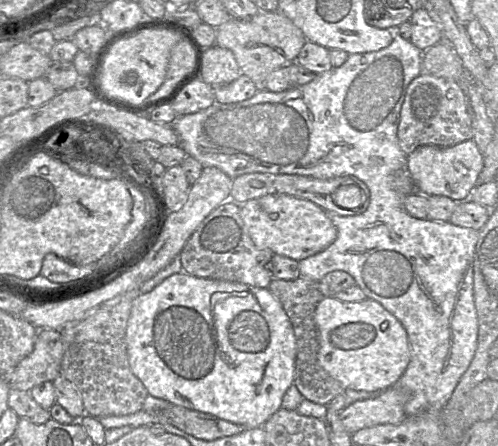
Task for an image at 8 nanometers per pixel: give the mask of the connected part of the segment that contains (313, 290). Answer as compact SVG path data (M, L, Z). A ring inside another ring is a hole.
M302 278L295 280L272 279L268 287L273 296L282 304L296 340L296 361L293 384L304 399L320 405L327 405L334 397L345 392L340 382L330 376L318 362L318 332L314 320L317 305L325 297L319 282Z

